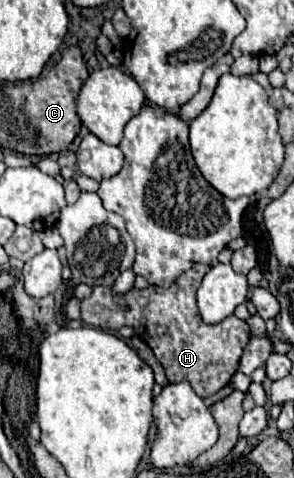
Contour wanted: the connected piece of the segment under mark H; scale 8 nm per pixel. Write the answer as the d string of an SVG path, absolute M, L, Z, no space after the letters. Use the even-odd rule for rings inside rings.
M196 264L170 288L132 288L124 296L114 296L110 286L94 286L92 294L82 300L82 322L104 330L118 330L122 326L134 328L164 366L168 382L188 380L200 398L212 396L224 388L238 370L240 356L250 340L250 330L248 324L234 314L214 326L202 322L196 306L196 290L208 270L210 266ZM126 306L130 310L124 310Z

